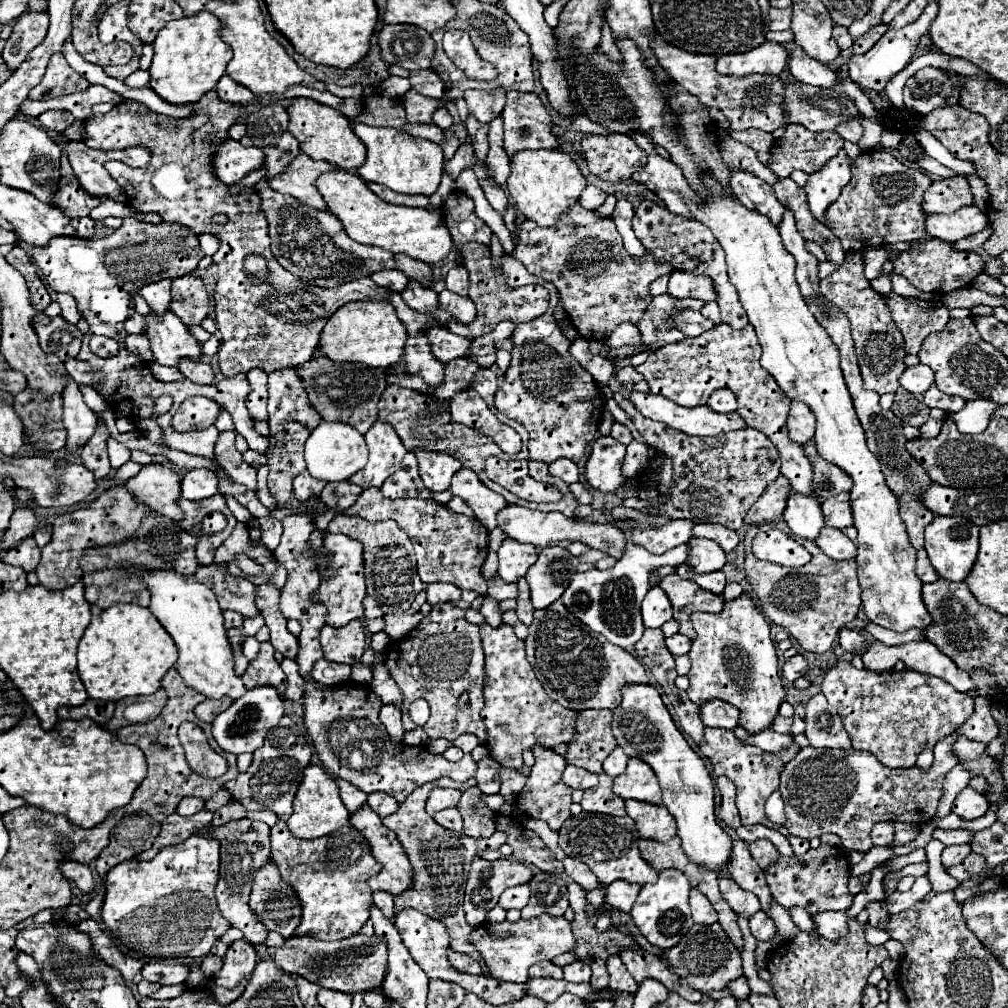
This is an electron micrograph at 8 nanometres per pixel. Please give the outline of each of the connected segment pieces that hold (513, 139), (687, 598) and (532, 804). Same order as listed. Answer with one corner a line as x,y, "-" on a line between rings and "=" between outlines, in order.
507,90
503,110
505,122
505,150
513,156
519,150
557,148
557,138
551,134
549,112
535,92
523,94
=
669,574
659,582
659,586
667,592
673,604
673,618
679,622
679,634
695,638
695,628
691,624
691,612
721,612
723,598
699,588
695,582
681,580
677,574
=
535,746
533,748
533,756
535,756
535,764
531,768
531,774
523,786
523,790
517,796
517,806
521,812
525,812
531,818
539,818
545,820
549,824
551,830
559,830
561,824
571,816
569,806
571,806
571,788
567,788
561,780
563,768
567,766
565,758
555,754
551,748
543,748
543,746

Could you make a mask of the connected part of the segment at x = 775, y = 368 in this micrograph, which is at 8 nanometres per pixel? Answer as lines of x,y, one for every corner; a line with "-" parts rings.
703,174
703,182
709,192
709,196
703,200
703,206
693,202
687,202
687,206
691,208
693,218
703,222
713,232
727,254
729,280
737,288
741,304
763,348
761,366
777,380
779,388
791,400
803,400
811,408
811,412
817,416
817,432
813,436
817,452
825,460
843,468
853,480
849,502
853,510
853,522
859,532
857,574
861,584
863,612
877,626
889,628
893,632
917,628
925,638
925,632
931,626
931,614
927,612
921,598
923,582
915,574
917,550
911,546
905,532
897,498
885,484
881,466
865,444
865,432
855,416
855,408
839,368
839,352
799,292
793,274
795,260
783,248
779,230
769,222
767,216
743,208
739,200
727,196
721,184
709,174

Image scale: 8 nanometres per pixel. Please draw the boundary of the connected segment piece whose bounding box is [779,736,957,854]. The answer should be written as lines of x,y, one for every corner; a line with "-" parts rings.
947,736
937,742
935,762
929,770
921,770
917,766
907,770
887,768
871,752
853,748
803,748
781,772
779,792
787,812
785,828
789,834
807,840
833,832
841,838
841,846
845,850
867,854
873,848
869,834
877,822
909,822
919,826
933,820
943,796
943,780
957,764
955,754
951,752
953,740
955,736

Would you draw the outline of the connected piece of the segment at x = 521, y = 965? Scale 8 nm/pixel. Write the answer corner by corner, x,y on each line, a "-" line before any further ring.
535,916
531,920
517,920
517,922
497,922
497,924
481,924
479,928
471,930
471,944
483,956
489,972
493,978
503,982
525,982
527,970
531,964
541,960
553,960
563,952
571,952
575,948
575,938
571,932
571,924
563,916

